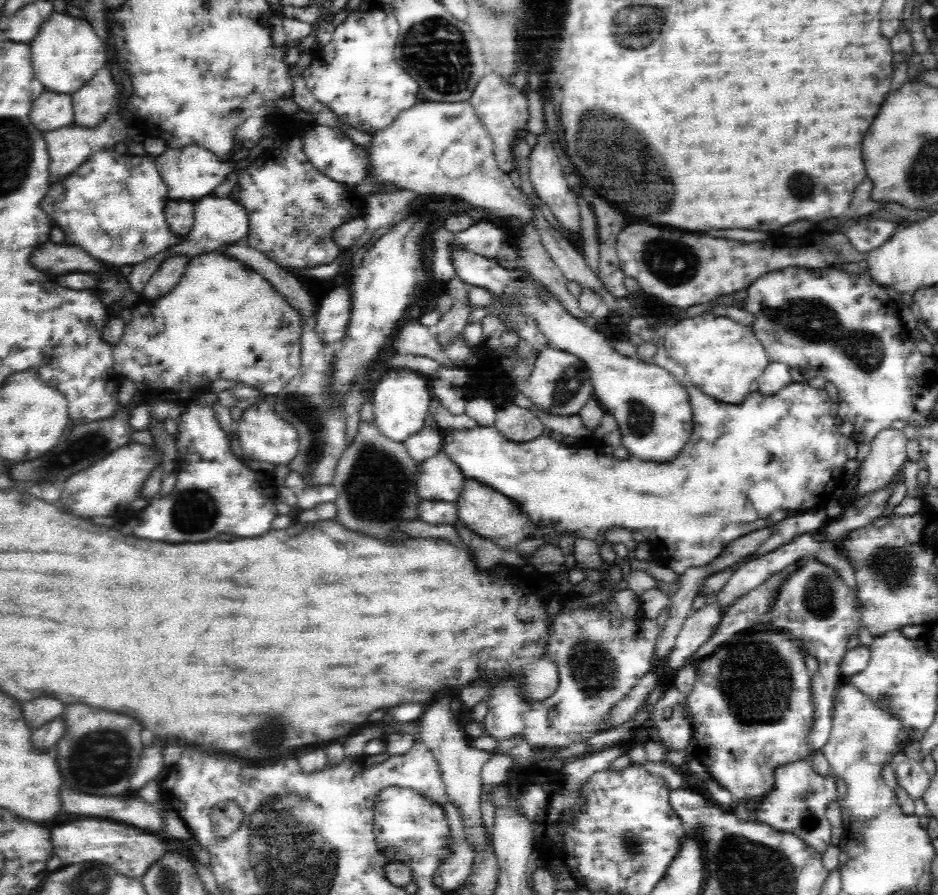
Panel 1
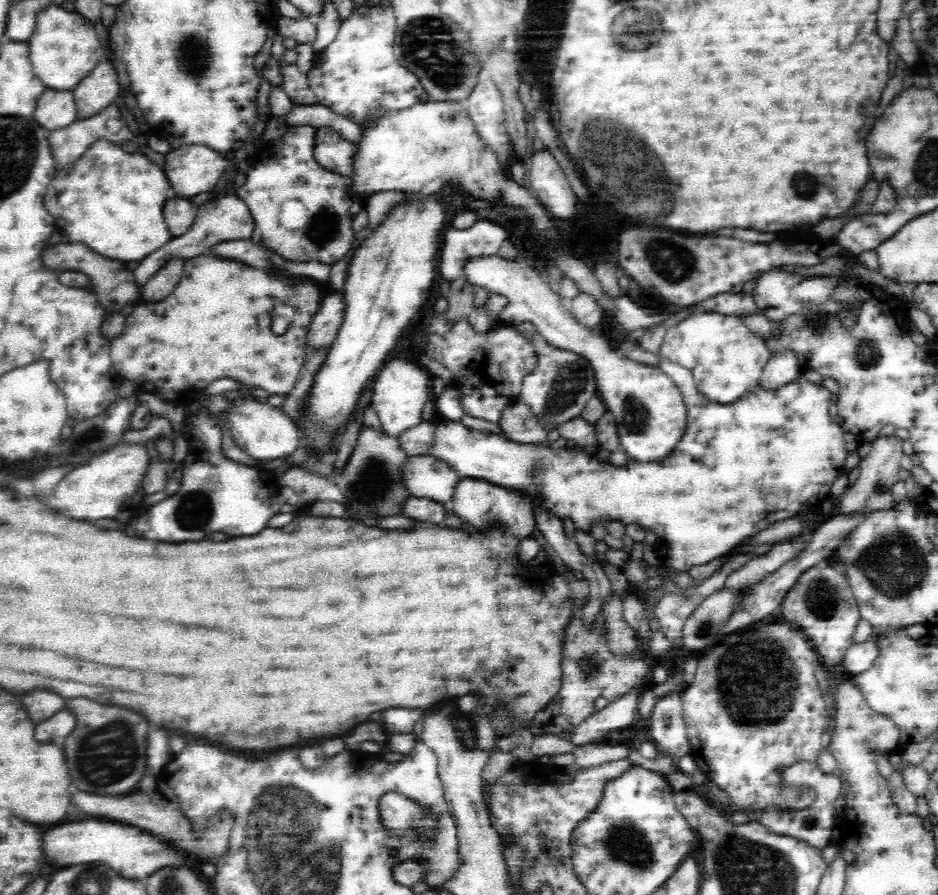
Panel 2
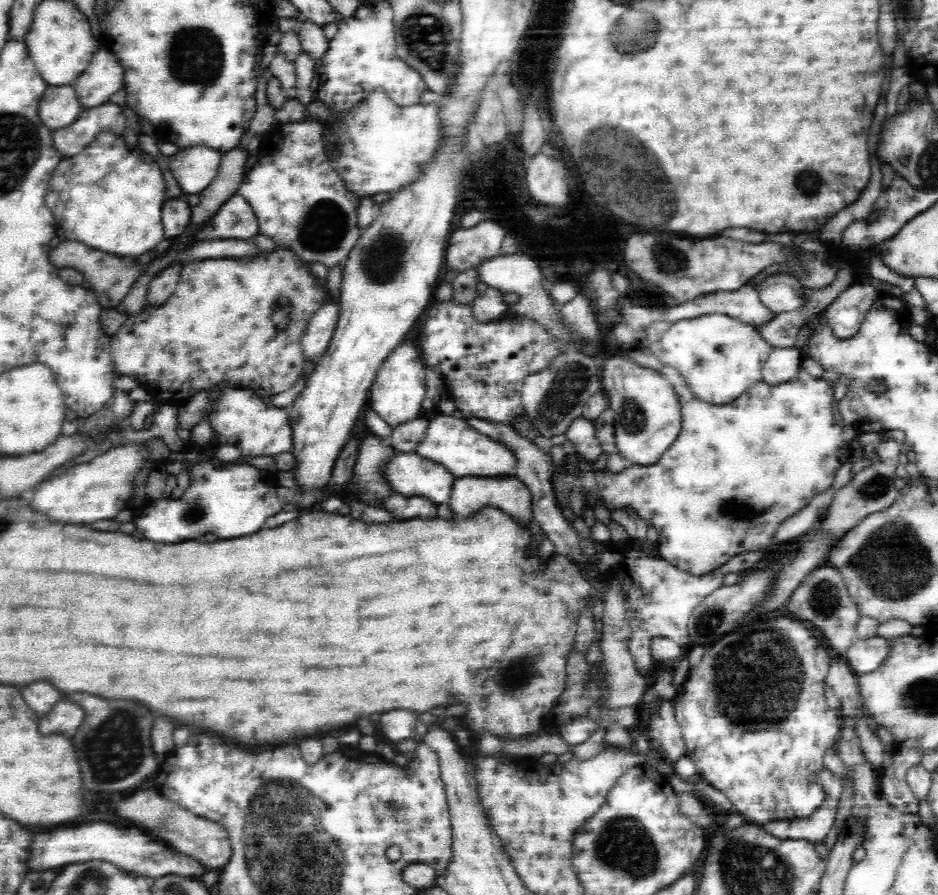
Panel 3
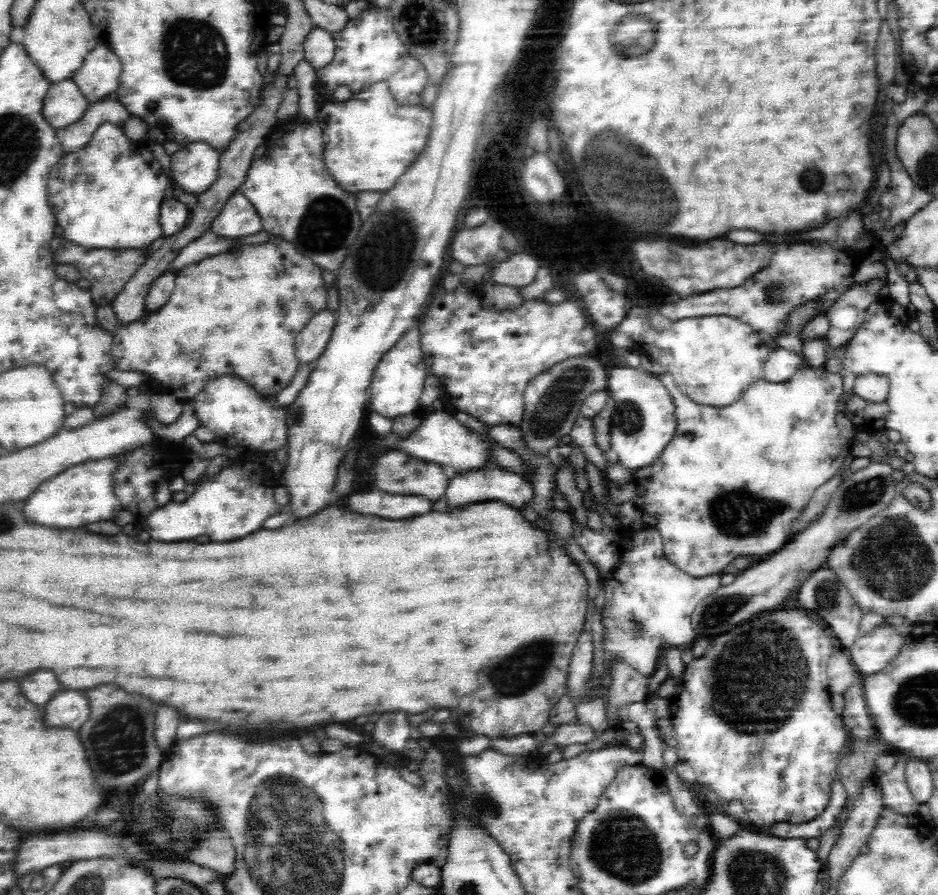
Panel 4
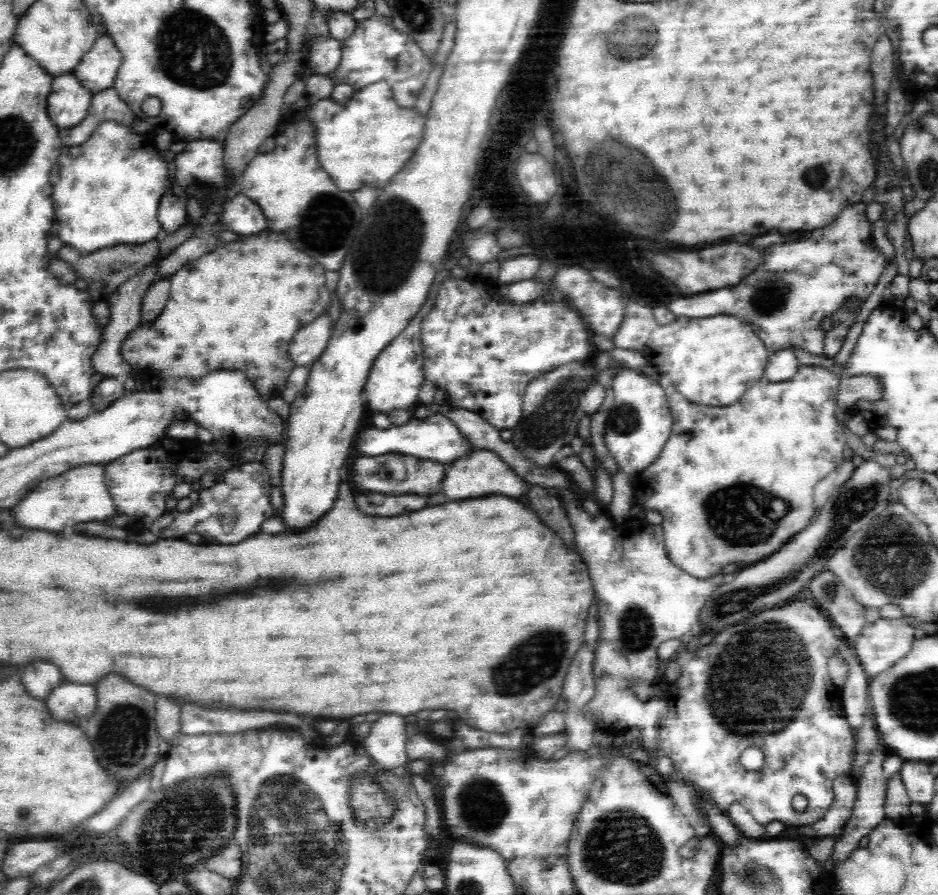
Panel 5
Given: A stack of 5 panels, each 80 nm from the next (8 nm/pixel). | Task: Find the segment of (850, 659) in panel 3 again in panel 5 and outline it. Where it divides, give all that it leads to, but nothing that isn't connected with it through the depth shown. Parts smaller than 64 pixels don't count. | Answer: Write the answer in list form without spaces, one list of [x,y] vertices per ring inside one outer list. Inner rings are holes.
[[[880,618],[865,625],[852,648],[869,679],[906,656],[915,640],[914,629],[902,619]]]

